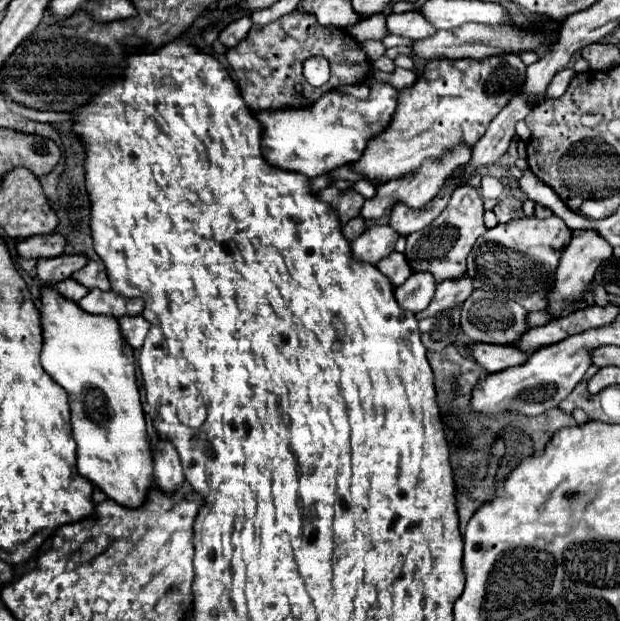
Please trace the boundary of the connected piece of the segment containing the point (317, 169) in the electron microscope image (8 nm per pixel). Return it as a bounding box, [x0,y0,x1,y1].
[252,83,396,177]

